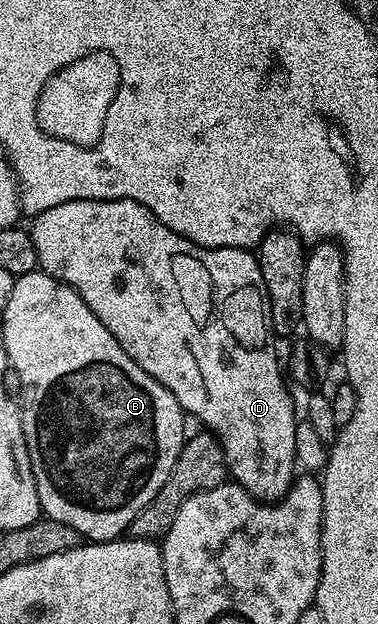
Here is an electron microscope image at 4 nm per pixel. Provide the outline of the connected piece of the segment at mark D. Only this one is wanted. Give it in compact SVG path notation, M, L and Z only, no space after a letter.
M71 200L52 206L45 212L39 212L31 224L30 235L39 271L70 285L82 298L82 302L86 302L86 306L94 310L98 322L102 322L102 326L106 326L106 330L114 334L118 346L126 350L128 357L138 366L142 366L142 370L146 370L150 378L154 378L162 387L170 390L170 394L174 394L174 398L184 411L198 414L205 429L223 446L231 479L245 488L254 499L262 500L265 504L274 504L284 497L292 485L294 473L298 468L295 456L295 428L298 415L295 406L292 405L292 396L288 393L289 385L286 383L281 361L280 364L276 361L276 348L272 345L274 333L268 319L268 295L262 282L259 259L246 248L199 248L194 242L185 240L183 236L177 236L146 206L133 200Z

